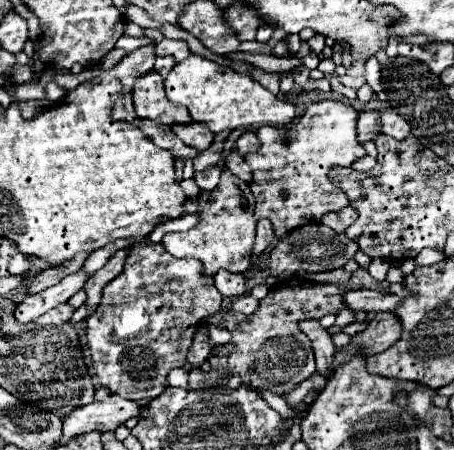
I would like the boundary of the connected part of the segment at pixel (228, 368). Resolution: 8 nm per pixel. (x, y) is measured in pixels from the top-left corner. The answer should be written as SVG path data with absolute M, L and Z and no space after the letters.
M357 268L345 288L337 288L335 284L307 282L307 280L281 282L269 288L269 294L259 302L259 308L251 316L237 322L237 328L233 330L229 344L213 346L209 358L211 366L229 376L229 384L227 384L229 388L247 384L253 390L269 388L275 394L287 394L297 382L309 378L315 372L313 348L307 336L301 332L299 324L303 320L319 320L325 314L337 314L343 308L347 308L343 304L343 294L349 288L389 290L389 282L387 280L377 282L373 276L369 276L365 268Z

